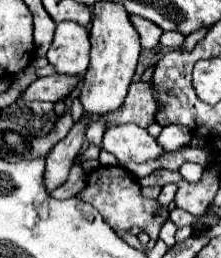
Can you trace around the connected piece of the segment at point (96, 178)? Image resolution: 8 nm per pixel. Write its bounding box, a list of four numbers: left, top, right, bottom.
[77,166,167,242]

